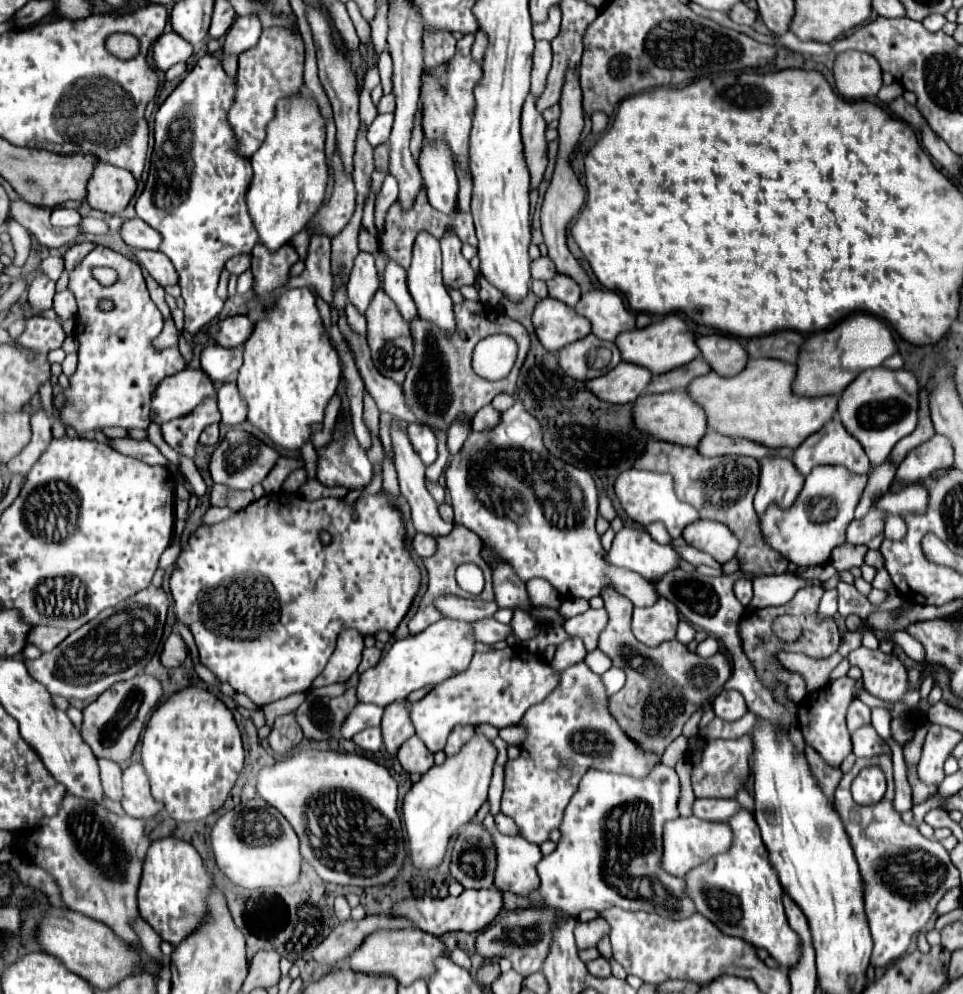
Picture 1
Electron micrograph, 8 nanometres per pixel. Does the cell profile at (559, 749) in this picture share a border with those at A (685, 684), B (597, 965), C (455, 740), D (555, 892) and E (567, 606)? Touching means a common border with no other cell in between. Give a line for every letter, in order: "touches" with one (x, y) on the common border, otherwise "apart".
A: touches (625, 732)
B: apart
C: apart
D: touches (602, 770)
E: apart

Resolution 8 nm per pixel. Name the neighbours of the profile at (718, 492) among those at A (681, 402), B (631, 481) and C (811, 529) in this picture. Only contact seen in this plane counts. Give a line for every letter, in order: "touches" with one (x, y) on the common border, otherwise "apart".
A: touches (674, 443)
B: touches (673, 487)
C: touches (769, 544)

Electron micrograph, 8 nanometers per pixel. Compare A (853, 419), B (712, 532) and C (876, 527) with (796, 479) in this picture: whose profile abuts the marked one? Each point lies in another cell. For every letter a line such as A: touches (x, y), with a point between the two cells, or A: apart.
A: apart
B: apart
C: apart

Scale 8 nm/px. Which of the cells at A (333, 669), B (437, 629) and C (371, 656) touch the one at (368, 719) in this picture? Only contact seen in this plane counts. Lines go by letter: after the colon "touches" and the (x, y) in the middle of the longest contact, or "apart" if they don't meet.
A: apart
B: touches (371, 703)
C: apart

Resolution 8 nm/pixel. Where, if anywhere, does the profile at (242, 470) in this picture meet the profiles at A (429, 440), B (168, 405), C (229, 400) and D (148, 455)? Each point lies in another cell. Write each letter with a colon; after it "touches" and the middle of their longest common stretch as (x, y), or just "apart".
A: apart
B: apart
C: touches (234, 427)
D: apart

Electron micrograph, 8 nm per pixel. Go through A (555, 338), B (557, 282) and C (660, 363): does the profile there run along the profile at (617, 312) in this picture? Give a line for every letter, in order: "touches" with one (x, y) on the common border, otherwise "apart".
A: touches (584, 317)
B: touches (579, 299)
C: touches (624, 331)

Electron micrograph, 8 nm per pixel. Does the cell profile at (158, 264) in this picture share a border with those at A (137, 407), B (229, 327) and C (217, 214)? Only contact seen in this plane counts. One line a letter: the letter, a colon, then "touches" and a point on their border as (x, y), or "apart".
A: touches (138, 263)
B: apart
C: touches (171, 263)

